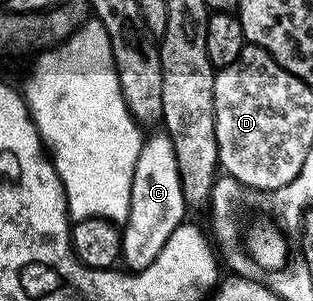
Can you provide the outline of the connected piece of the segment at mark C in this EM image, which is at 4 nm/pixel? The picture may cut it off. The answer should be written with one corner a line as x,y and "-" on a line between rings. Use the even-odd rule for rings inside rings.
155,131
143,142
141,151
133,167
133,187
129,215
122,226
123,252
122,264
128,270
138,271
149,267
157,255
161,255
161,247
169,243
169,235
184,224
189,210
185,203
185,195
181,191
181,175
177,167
177,151
173,151
173,143
165,131

